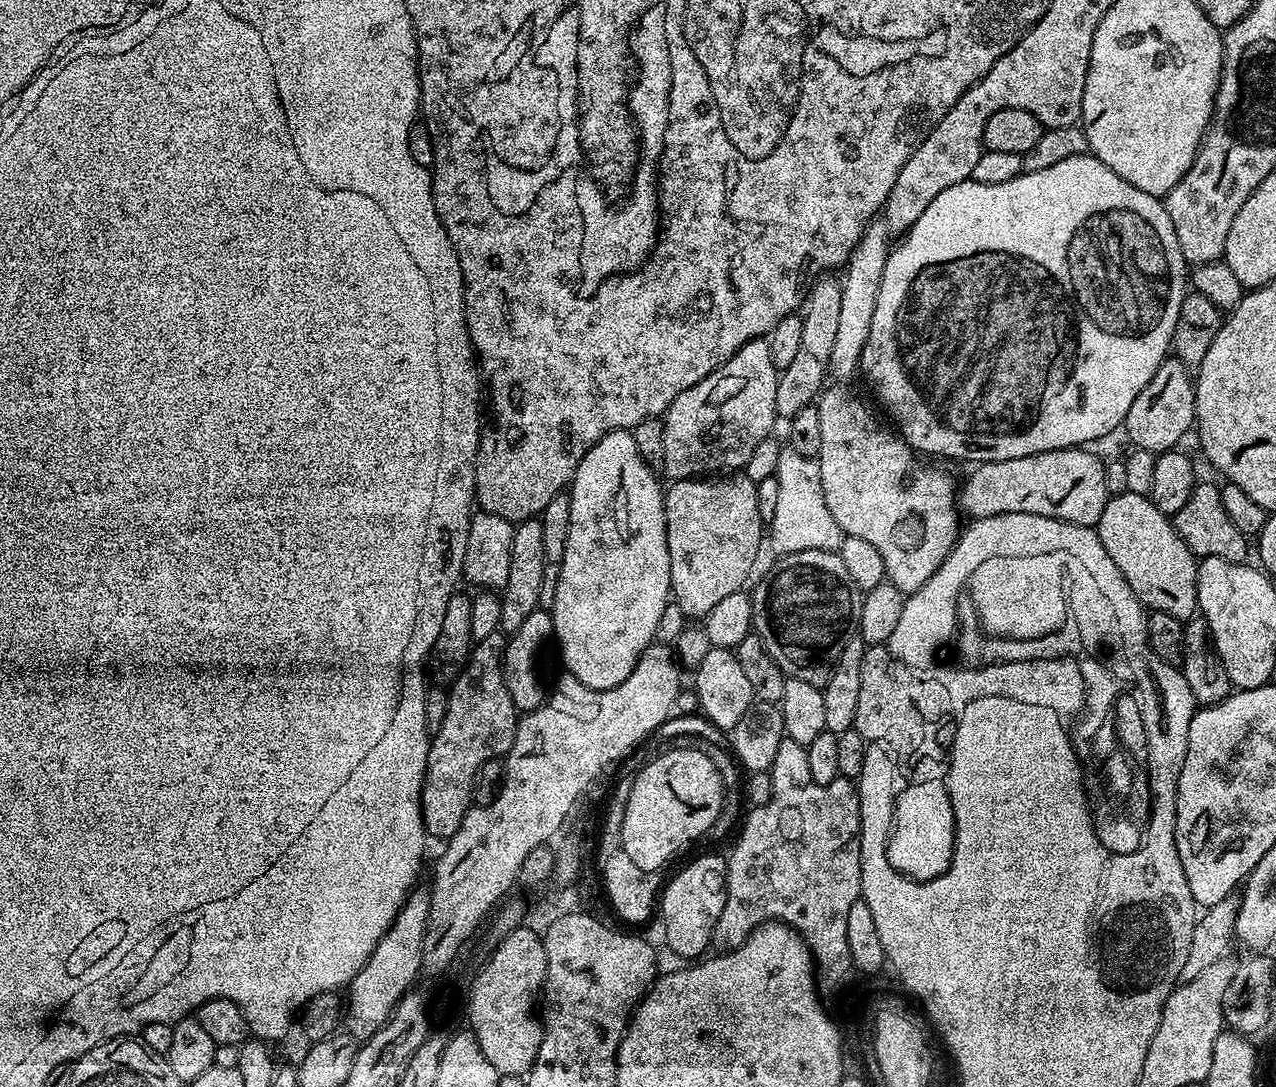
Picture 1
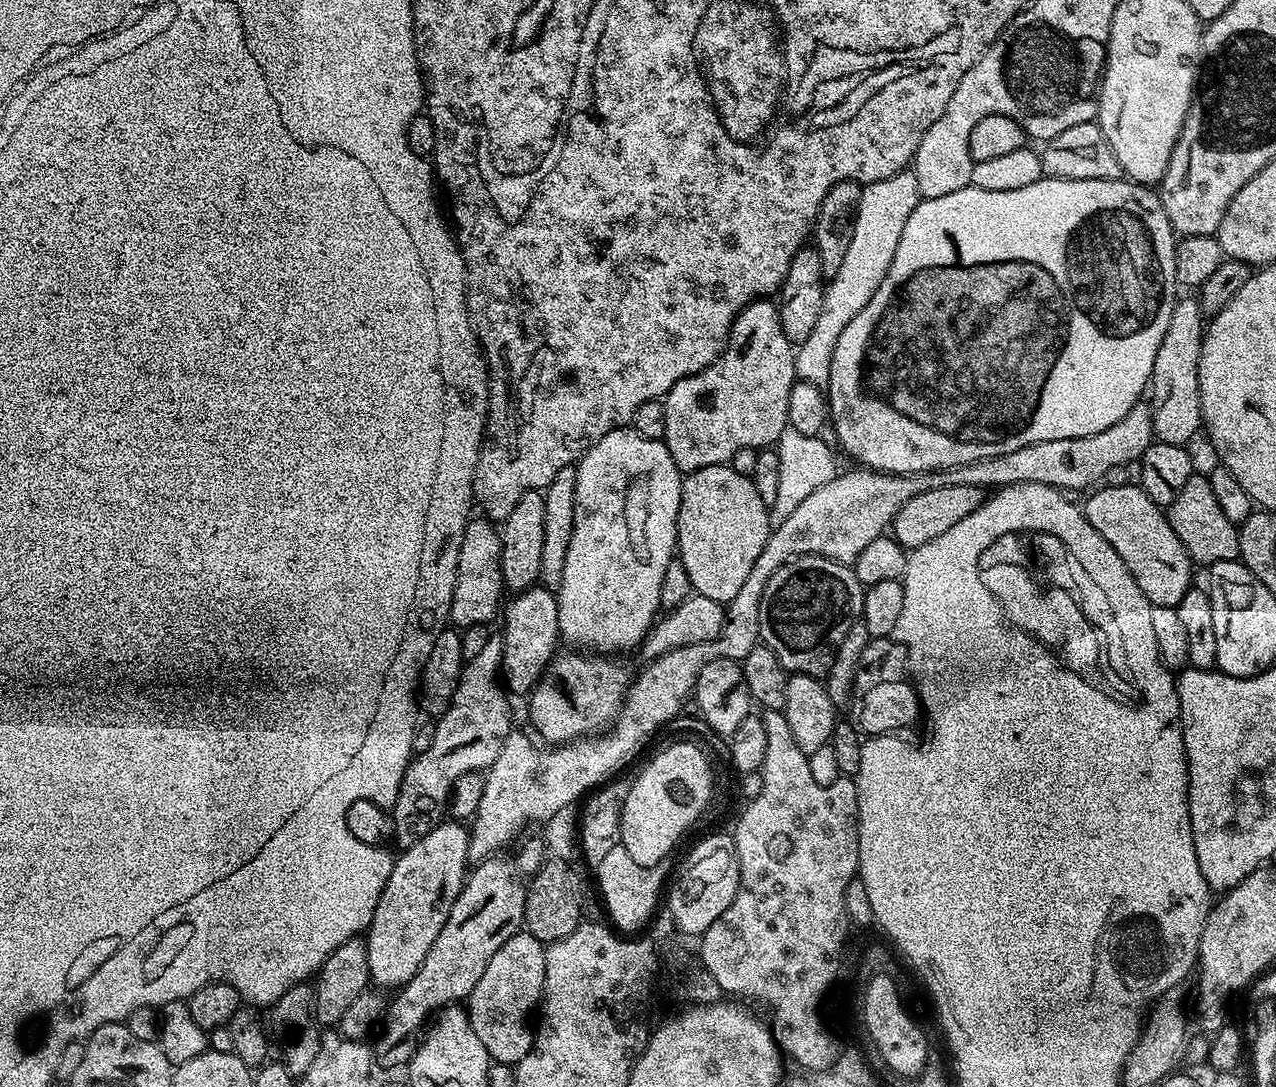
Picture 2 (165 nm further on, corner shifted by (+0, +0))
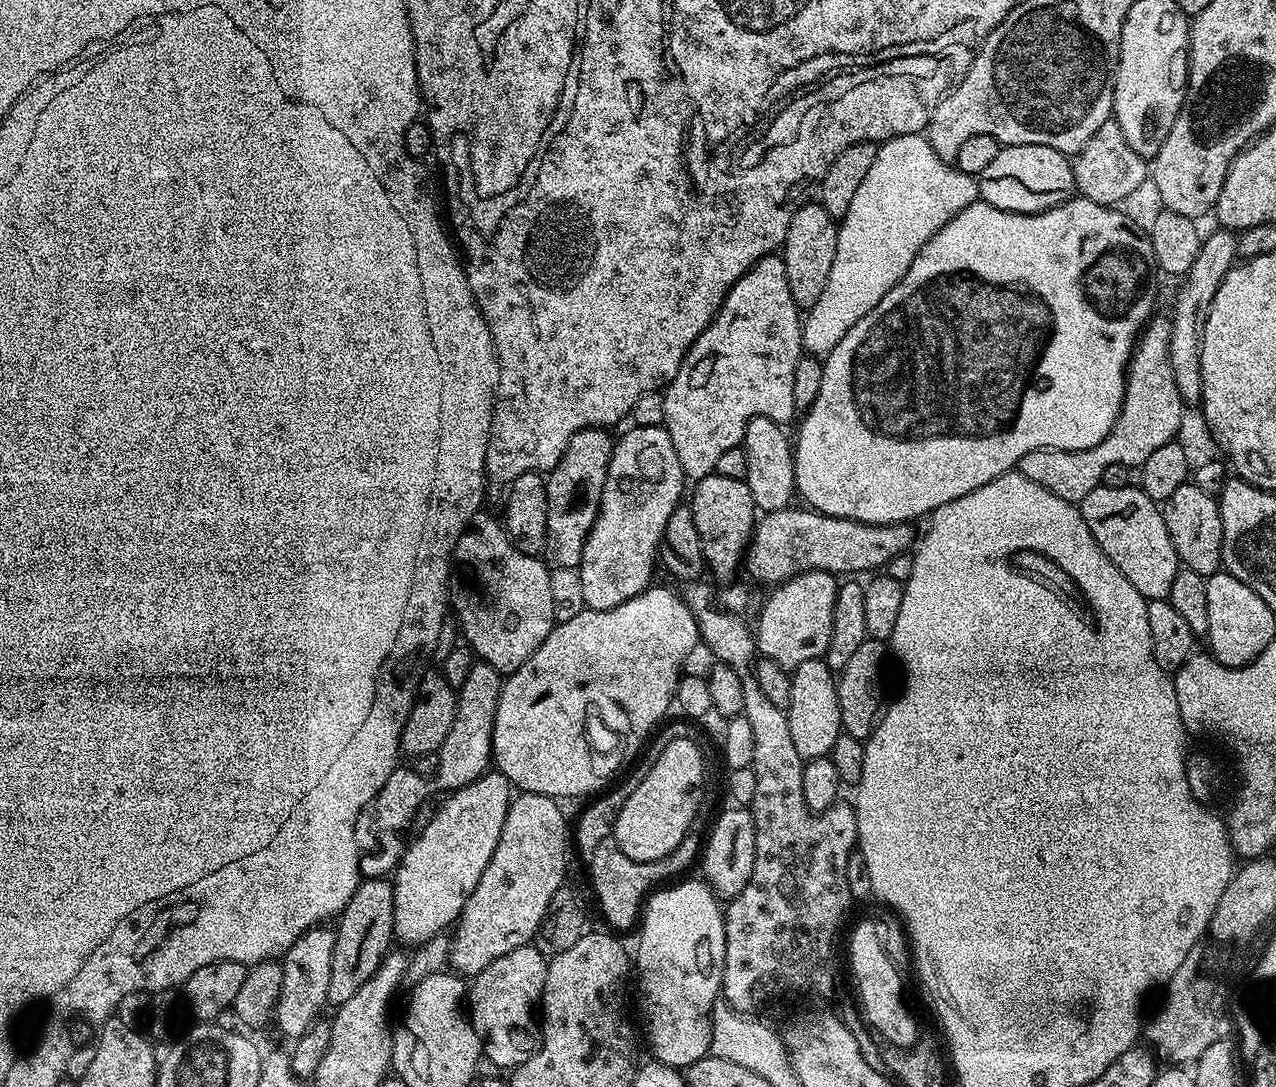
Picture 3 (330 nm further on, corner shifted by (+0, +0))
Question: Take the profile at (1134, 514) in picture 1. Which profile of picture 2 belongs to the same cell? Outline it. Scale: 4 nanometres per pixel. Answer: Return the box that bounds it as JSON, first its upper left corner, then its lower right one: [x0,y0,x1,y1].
[1082,483,1194,608]

